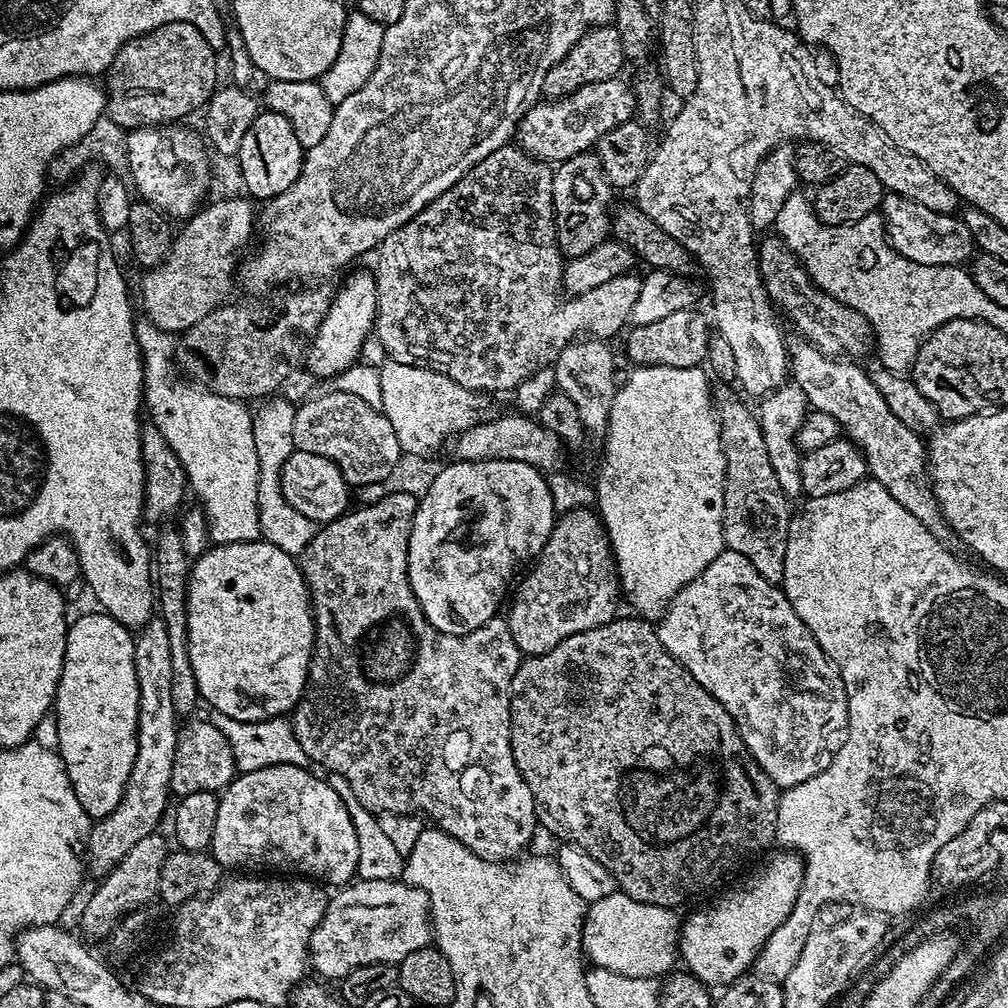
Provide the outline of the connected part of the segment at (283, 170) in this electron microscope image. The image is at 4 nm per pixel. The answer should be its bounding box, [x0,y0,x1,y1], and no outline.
[238,110,305,202]

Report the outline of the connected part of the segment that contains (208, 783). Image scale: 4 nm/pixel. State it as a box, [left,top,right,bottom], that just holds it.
[170,718,238,798]

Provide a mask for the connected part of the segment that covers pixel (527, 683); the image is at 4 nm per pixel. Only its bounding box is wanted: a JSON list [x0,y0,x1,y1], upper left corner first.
[510,618,781,910]

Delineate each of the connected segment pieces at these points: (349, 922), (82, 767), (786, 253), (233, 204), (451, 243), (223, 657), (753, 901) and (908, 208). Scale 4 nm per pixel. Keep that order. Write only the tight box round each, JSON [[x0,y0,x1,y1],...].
[[308,879,433,982],[54,610,138,821],[759,234,874,358],[138,198,258,334],[372,144,641,394],[186,539,316,722],[678,850,804,986],[882,195,974,266]]

